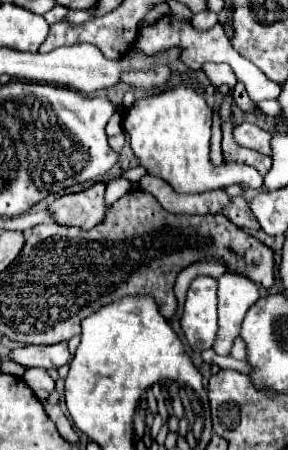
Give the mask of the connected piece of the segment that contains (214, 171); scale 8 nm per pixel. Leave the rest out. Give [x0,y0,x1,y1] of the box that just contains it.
[122,85,262,193]

